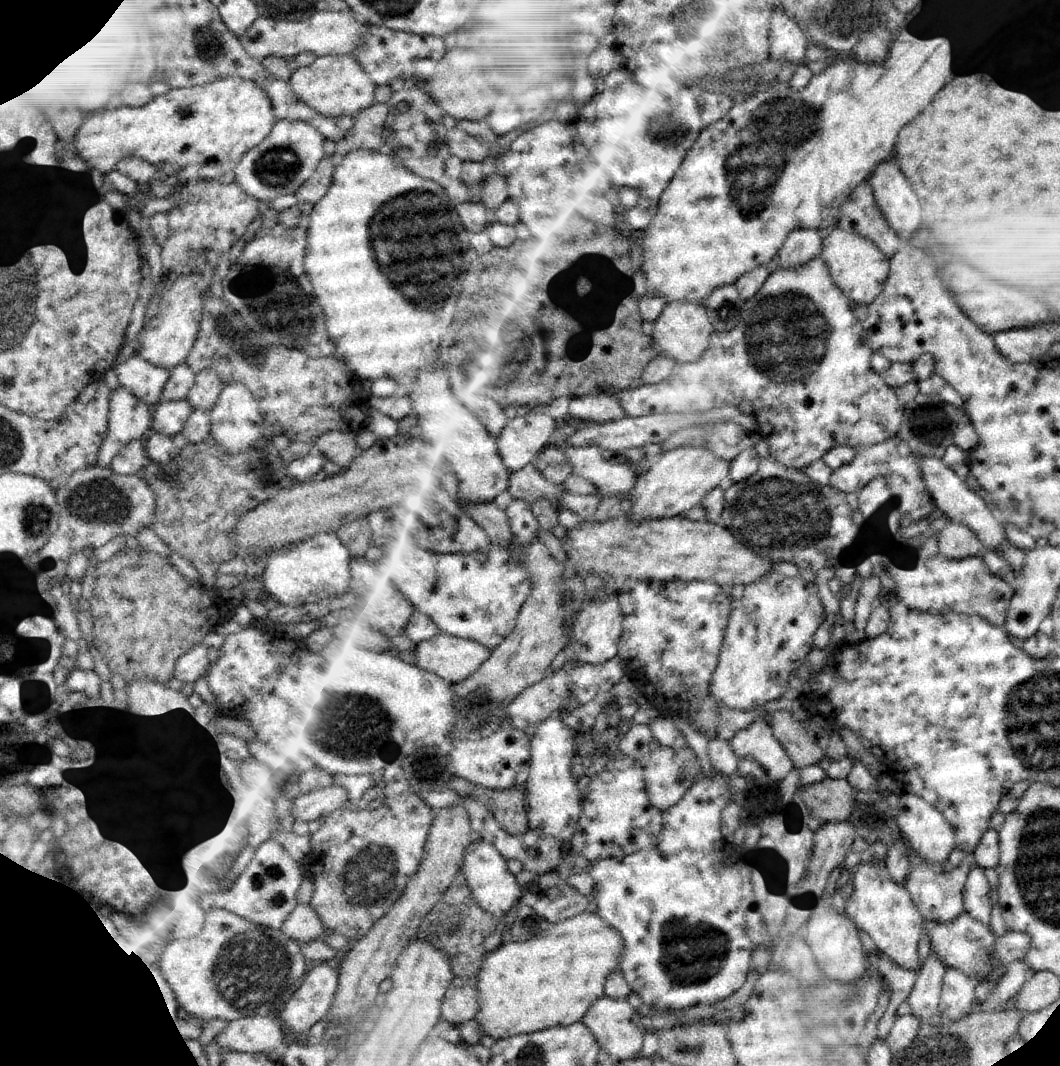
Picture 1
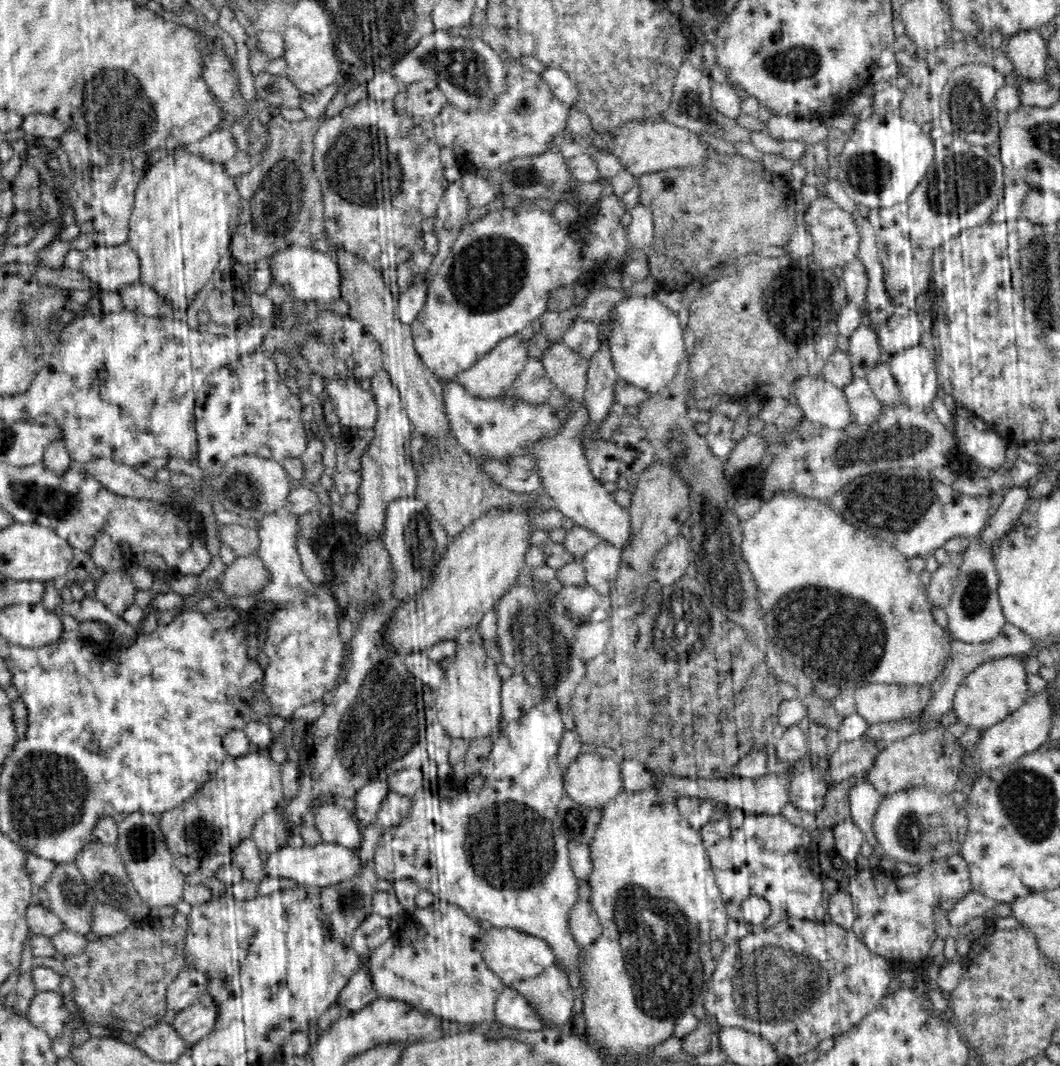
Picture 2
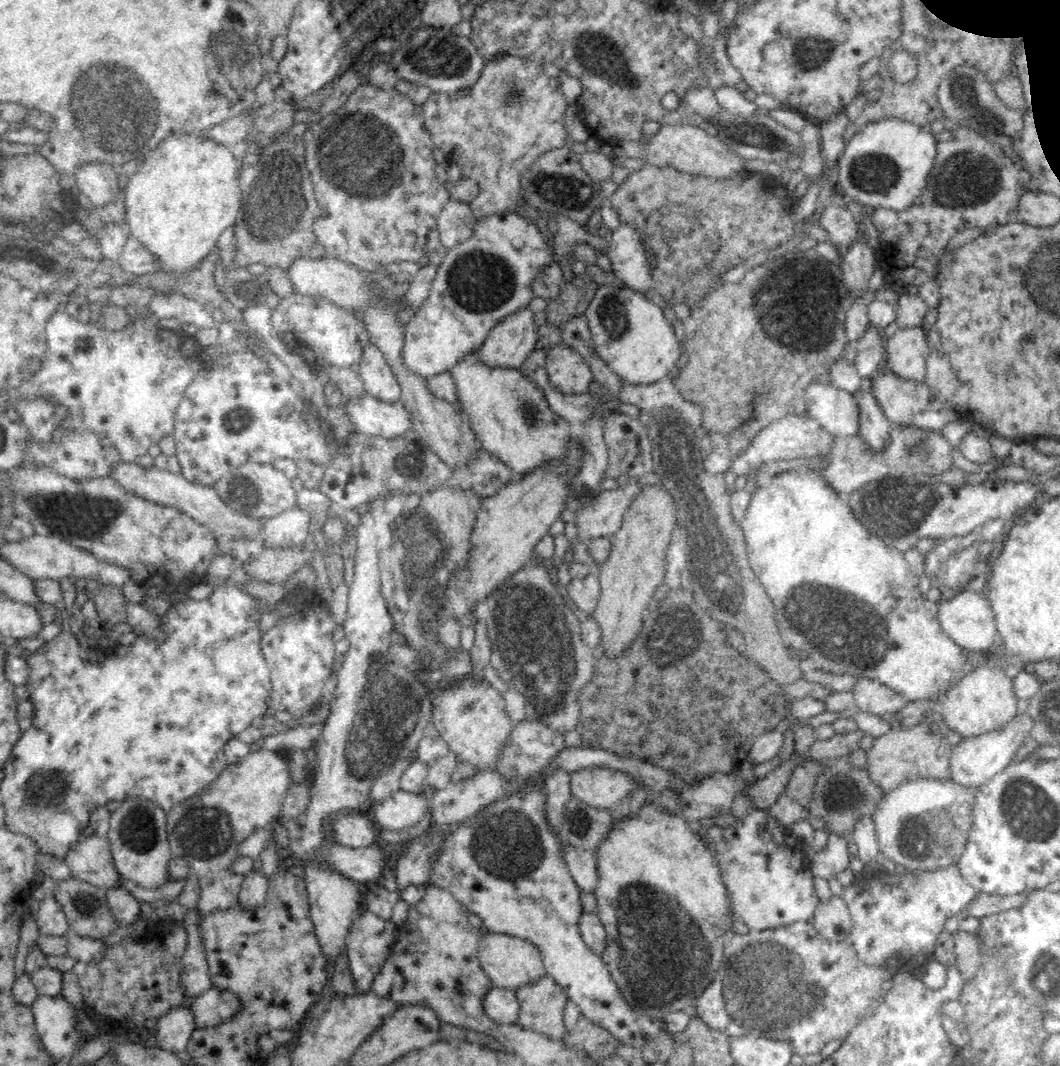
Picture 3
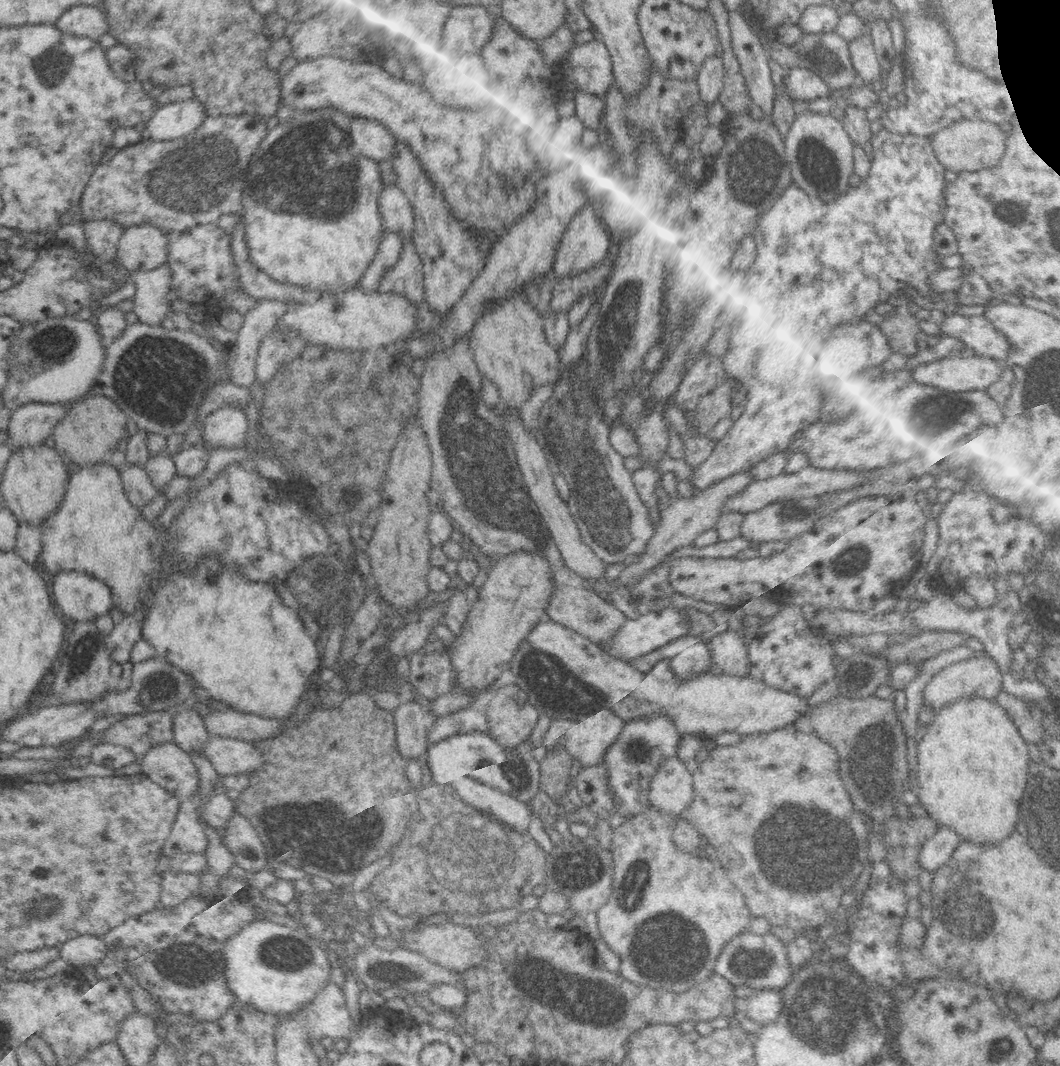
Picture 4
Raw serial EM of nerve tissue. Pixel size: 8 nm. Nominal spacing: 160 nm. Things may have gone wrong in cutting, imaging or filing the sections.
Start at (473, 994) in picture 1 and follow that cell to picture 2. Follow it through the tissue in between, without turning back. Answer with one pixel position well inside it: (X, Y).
(220, 147)

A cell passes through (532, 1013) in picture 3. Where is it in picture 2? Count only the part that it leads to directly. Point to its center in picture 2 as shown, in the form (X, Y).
(550, 994)

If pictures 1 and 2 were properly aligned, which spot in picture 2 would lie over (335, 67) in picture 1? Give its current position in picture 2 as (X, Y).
(1014, 695)

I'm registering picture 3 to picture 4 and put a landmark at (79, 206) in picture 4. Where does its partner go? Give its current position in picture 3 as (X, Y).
(873, 998)

